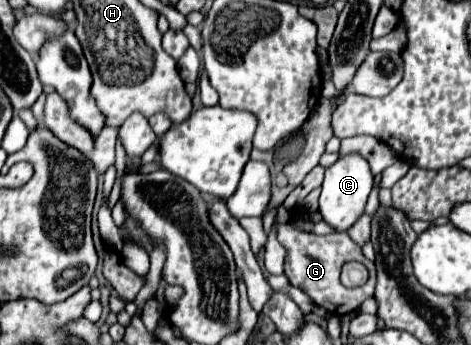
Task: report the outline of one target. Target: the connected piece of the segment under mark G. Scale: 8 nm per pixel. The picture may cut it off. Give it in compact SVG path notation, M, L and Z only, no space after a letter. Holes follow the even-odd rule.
M293 221L275 223L275 229L277 229L277 241L287 249L285 277L289 279L291 285L303 289L313 299L315 305L323 307L331 315L347 315L347 313L357 311L365 299L373 297L375 283L377 283L375 265L367 257L363 257L361 247L347 233L315 235L309 231L299 231ZM345 261L361 261L369 269L369 281L355 289L343 287L339 281L339 273L341 273L341 265Z

